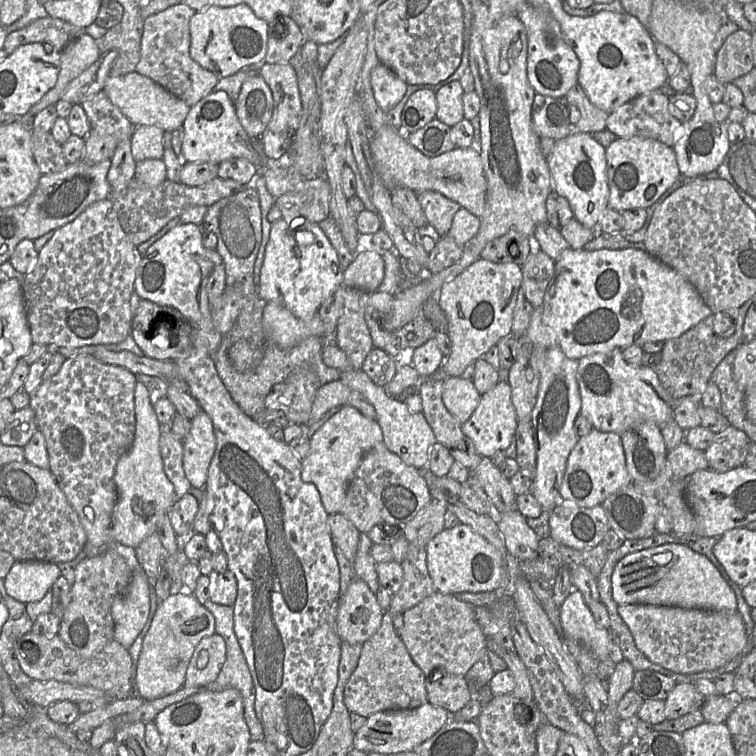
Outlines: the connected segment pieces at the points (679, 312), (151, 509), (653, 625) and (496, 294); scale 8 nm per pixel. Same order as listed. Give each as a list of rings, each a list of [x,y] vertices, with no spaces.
[[[571,247],[565,249],[555,261],[554,275],[545,292],[542,307],[543,320],[545,324],[555,331],[559,347],[566,357],[576,361],[587,355],[608,353],[613,349],[623,350],[631,346],[642,348],[642,346],[647,342],[667,342],[669,340],[676,339],[712,314],[710,308],[705,304],[695,287],[683,275],[651,256],[644,249],[600,249],[597,251],[587,251]]]
[[[137,381],[134,397],[135,436],[131,448],[118,460],[115,468],[114,481],[118,499],[111,518],[111,535],[118,543],[136,548],[157,531],[159,519],[169,513],[178,499],[174,486],[165,473],[161,455],[160,436],[164,427],[158,421],[148,389],[143,383]]]
[[[619,604],[617,611],[630,629],[637,648],[652,662],[679,674],[717,669],[742,652],[747,643],[745,623],[738,610]]]
[[[480,257],[443,284],[439,304],[448,320],[447,335],[451,341],[450,355],[442,364],[446,376],[461,376],[468,365],[511,333],[513,310],[522,281],[521,266],[513,262],[494,263]]]

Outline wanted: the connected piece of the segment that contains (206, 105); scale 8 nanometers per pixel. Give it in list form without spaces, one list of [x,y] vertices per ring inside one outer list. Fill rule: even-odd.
[[[212,91],[193,105],[183,124],[184,137],[182,154],[184,163],[209,162],[220,164],[232,158],[246,158],[257,168],[287,168],[288,162],[284,159],[271,159],[265,154],[260,155],[251,144],[251,137],[241,126],[234,102],[224,91]]]

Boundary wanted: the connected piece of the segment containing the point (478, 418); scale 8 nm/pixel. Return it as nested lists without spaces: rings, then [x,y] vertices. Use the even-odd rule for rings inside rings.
[[[499,381],[492,389],[481,395],[480,402],[470,418],[461,425],[462,432],[470,438],[478,454],[482,457],[491,457],[500,450],[505,450],[515,436],[517,416],[512,403],[511,387],[508,382]]]

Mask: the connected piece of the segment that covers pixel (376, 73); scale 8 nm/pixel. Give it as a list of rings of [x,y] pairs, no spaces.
[[[381,62],[370,75],[373,95],[383,111],[392,109],[404,96],[408,84]]]

